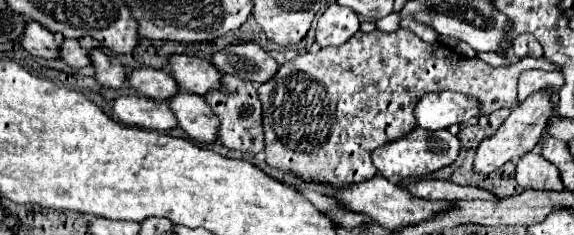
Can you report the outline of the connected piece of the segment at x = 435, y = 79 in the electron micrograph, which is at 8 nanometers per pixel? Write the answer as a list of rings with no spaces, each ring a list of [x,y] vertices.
[[[374,29],[372,33],[358,31],[356,37],[350,37],[344,45],[332,49],[318,49],[292,61],[284,63],[276,75],[258,87],[258,95],[262,101],[262,127],[266,141],[266,163],[270,167],[292,171],[302,181],[318,181],[330,183],[334,187],[360,183],[372,179],[376,175],[376,167],[372,165],[372,151],[388,141],[400,139],[408,133],[414,123],[414,103],[430,91],[458,91],[462,95],[474,97],[480,101],[480,115],[488,117],[496,109],[510,109],[516,101],[516,83],[518,75],[524,69],[544,69],[556,71],[556,65],[542,59],[524,57],[514,65],[506,67],[490,67],[482,63],[478,57],[460,59],[460,55],[444,45],[442,41],[424,43],[408,29],[398,29],[396,33],[384,33]]]

